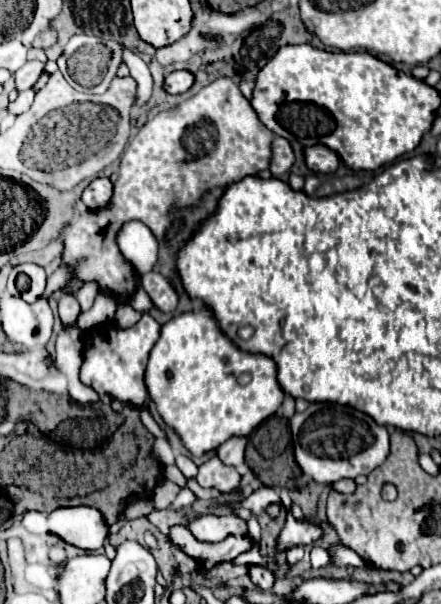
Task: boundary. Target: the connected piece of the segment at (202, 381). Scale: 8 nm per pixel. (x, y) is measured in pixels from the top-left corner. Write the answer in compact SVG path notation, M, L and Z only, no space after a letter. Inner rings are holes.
M207 307L197 313L177 315L161 327L161 337L145 369L145 387L165 425L181 437L195 457L215 451L229 437L251 435L261 421L277 413L283 401L273 359L235 347L221 333ZM243 373L249 373L253 381L239 385L237 377Z

